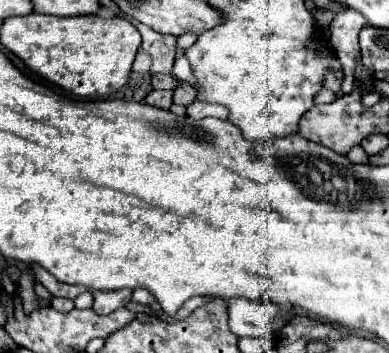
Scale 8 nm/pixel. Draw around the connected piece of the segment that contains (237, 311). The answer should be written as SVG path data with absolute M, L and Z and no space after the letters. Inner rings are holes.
M234 297L228 301L230 329L238 337L270 337L272 319L280 311L278 305L270 301L250 301Z

